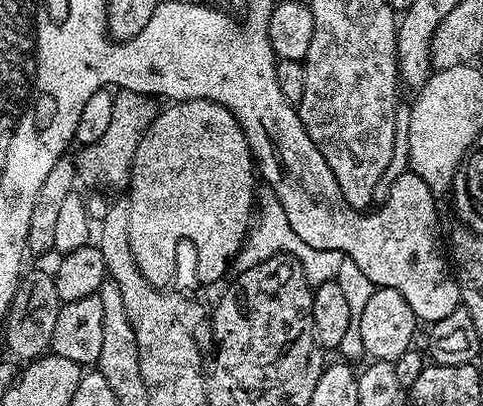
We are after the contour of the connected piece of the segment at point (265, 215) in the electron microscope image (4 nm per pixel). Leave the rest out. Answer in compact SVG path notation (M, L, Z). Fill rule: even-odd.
M262 186L259 191L259 214L245 238L244 246L237 254L235 267L238 272L246 271L259 265L259 261L267 261L267 257L275 257L280 254L294 255L301 262L303 273L310 285L336 279L346 258L343 252L335 249L311 249L311 245L307 245L307 241L302 241L295 234L295 229L291 229L291 221L287 221L287 213L283 213L283 205L279 205L279 197L275 197L275 193L270 187Z

